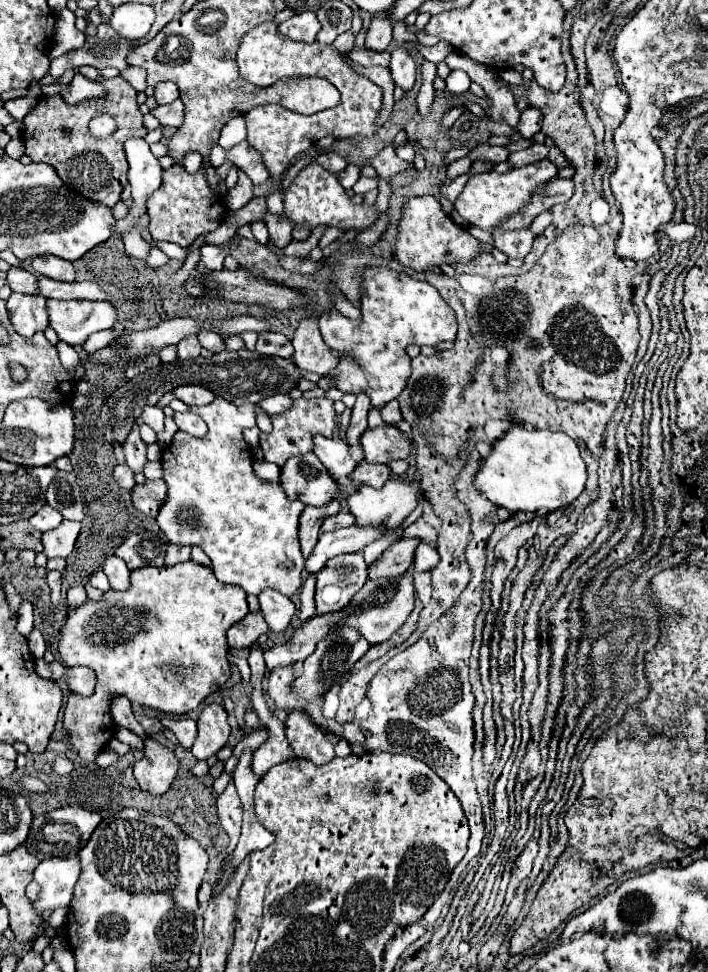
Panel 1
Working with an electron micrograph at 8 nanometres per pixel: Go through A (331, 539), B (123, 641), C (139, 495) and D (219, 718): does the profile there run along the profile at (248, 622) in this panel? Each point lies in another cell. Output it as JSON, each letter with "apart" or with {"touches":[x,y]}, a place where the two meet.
{"A":"apart","B":{"touches":[231,626]},"C":"apart","D":"apart"}

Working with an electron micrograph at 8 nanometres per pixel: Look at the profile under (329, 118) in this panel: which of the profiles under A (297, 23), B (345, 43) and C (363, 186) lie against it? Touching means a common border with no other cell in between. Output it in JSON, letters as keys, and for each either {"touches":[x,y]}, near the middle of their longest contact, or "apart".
{"A":{"touches":[290,38]},"B":{"touches":[336,49]},"C":"apart"}

